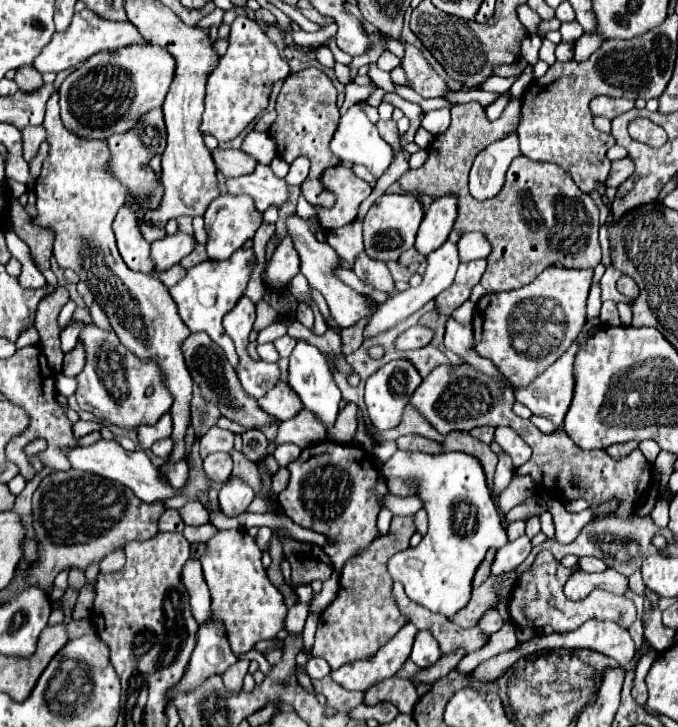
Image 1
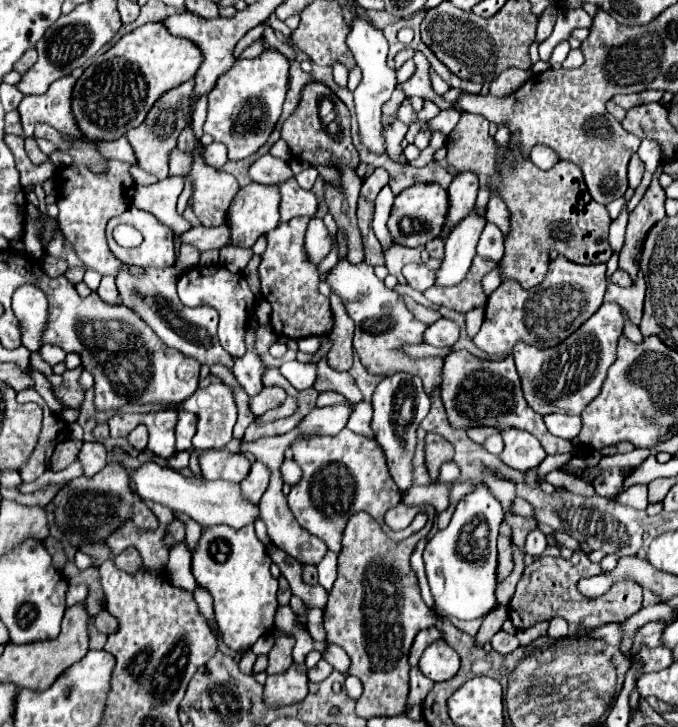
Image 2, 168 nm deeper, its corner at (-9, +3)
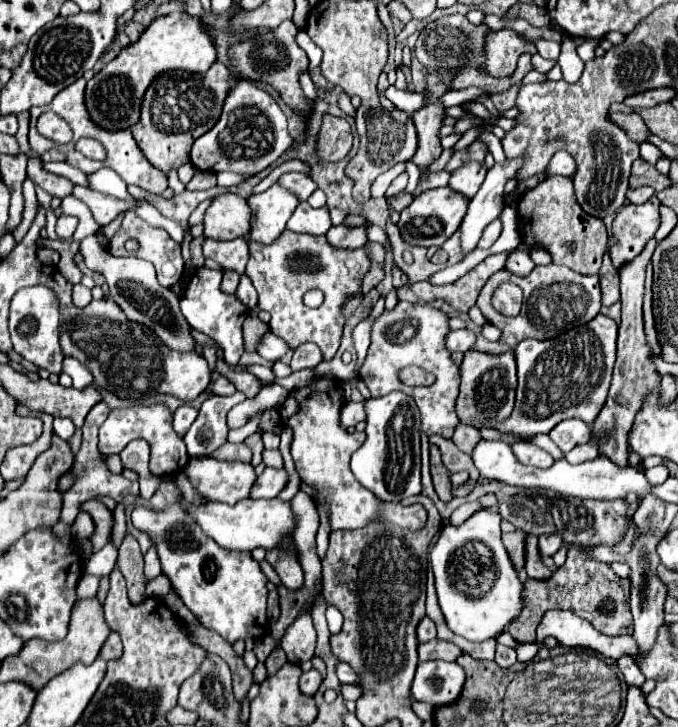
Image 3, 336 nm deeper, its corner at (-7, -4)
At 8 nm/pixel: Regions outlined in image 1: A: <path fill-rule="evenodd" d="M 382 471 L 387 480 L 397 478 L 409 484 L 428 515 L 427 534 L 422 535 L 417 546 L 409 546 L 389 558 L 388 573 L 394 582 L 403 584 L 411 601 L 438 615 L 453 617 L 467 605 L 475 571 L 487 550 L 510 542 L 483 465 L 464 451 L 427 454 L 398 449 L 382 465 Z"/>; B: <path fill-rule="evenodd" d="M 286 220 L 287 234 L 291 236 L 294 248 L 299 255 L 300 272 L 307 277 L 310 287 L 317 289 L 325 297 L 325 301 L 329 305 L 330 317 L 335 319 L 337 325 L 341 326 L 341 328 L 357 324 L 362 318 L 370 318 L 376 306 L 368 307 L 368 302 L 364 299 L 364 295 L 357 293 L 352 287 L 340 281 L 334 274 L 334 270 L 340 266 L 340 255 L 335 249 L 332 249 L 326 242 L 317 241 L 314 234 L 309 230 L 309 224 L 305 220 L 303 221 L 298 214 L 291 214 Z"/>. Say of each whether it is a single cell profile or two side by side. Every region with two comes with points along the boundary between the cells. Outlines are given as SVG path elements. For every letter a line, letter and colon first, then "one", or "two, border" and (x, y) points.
A: one
B: one

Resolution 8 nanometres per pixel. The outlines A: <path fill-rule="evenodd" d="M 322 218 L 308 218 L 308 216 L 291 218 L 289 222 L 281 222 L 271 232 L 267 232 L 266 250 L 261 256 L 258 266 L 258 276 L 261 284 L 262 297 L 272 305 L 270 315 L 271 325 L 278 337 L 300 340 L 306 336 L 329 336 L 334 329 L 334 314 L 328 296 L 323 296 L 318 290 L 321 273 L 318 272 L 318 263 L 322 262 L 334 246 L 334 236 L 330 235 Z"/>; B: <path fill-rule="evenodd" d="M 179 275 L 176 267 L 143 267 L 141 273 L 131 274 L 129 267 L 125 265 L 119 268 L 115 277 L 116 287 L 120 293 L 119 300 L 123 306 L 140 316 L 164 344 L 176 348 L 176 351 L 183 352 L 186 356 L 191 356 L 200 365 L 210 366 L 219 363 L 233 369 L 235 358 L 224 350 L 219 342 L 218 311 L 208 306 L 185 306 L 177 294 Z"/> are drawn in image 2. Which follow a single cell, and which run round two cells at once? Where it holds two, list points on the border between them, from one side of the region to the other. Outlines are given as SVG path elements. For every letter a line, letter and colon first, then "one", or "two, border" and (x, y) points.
A: two, border (311, 219), (304, 232), (304, 251), (313, 262), (317, 263)
B: one

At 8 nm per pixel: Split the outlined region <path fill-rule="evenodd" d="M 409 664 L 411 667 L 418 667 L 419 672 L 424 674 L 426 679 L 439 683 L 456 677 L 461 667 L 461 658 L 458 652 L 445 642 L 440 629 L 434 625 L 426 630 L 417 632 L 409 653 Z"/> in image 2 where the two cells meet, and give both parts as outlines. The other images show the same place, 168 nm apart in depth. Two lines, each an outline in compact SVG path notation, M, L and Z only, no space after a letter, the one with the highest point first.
M435 625L426 630L422 630L421 632L417 632L409 653L410 666L417 667L424 650L427 650L428 646L430 646L433 642L437 642L441 639L443 639L443 635L440 632L440 629L436 628Z
M441 639L424 650L417 667L426 679L435 683L444 682L456 677L461 667L461 658L454 648Z

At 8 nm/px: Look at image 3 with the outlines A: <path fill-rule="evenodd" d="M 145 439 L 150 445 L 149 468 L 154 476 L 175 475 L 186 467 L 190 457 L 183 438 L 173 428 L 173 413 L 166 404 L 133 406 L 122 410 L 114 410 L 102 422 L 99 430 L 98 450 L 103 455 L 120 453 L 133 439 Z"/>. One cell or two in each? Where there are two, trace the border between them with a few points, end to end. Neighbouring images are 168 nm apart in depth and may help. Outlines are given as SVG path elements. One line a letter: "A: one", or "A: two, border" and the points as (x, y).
A: one

